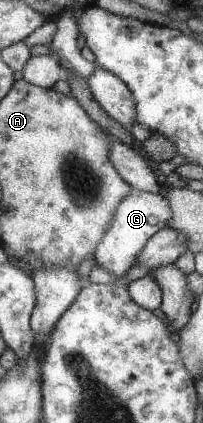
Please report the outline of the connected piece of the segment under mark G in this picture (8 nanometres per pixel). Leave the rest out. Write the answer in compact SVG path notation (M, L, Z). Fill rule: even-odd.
M132 188L129 194L116 206L108 227L95 249L97 265L121 279L134 266L135 257L146 242L170 221L171 209L167 199L159 193L148 193Z

